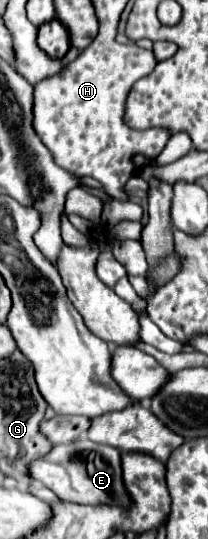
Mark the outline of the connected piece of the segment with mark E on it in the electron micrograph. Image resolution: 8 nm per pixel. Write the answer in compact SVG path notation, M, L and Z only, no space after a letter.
M86 436L70 444L56 444L48 454L34 460L28 466L28 472L34 480L50 488L60 500L76 504L128 504L130 498L122 484L122 466L120 452L112 446L90 442Z

